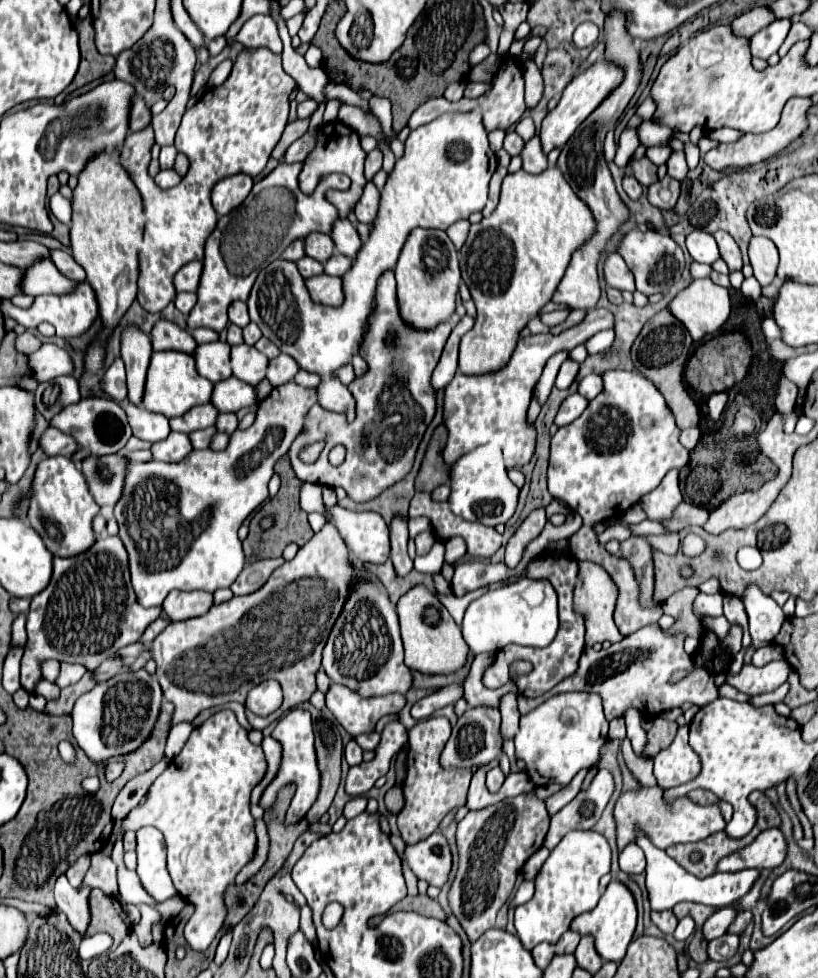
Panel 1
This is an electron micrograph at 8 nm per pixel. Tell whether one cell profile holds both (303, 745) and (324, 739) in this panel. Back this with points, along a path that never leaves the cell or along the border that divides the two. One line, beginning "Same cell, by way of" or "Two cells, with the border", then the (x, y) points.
Two cells, with the border (300, 706), (300, 708), (307, 710), (311, 714), (314, 727), (315, 747)

